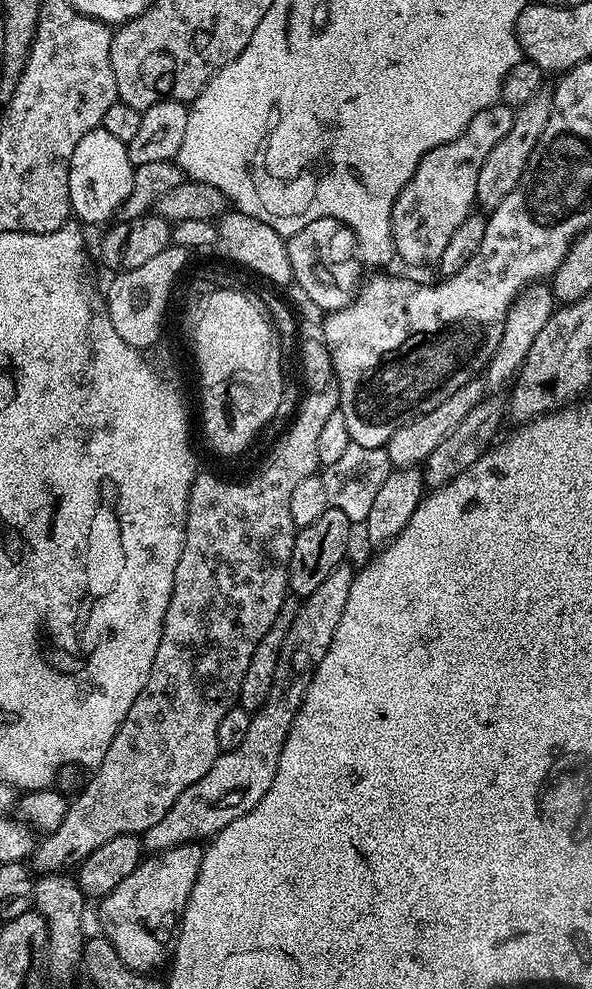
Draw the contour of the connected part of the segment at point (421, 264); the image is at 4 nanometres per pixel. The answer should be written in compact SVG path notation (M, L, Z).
M503 102L491 104L486 110L478 110L466 130L458 134L458 138L430 150L424 155L422 162L418 162L410 182L406 182L406 186L398 194L392 211L392 237L397 257L401 261L404 259L416 268L424 268L427 264L439 265L442 250L446 250L454 230L458 230L458 226L462 226L462 222L473 215L478 190L478 170L482 170L482 162L486 162L486 154L490 154L490 150L494 150L494 146L498 146L498 142L502 142L506 134L510 134L510 126L514 126L515 117L515 111Z

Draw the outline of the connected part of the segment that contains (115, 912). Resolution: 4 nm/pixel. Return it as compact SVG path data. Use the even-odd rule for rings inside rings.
M196 842L149 855L141 859L134 874L122 878L99 901L102 934L118 950L118 958L126 966L136 972L152 972L163 960L165 963L169 959L203 857L204 848Z

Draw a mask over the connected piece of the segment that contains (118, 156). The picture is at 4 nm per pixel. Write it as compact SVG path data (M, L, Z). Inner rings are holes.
M102 127L90 130L82 142L74 149L74 158L70 158L68 171L68 193L70 194L70 212L84 224L107 225L113 215L119 213L132 193L134 183L134 165L130 162L128 145L118 142L118 138L106 134Z

